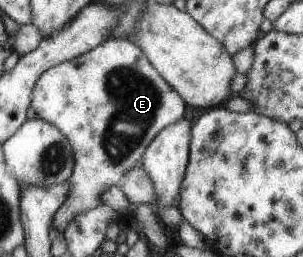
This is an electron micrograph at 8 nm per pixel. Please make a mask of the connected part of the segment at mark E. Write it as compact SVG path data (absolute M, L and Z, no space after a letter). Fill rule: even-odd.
M116 38L103 41L101 44L98 44L95 48L88 50L87 52L81 53L76 57L70 58L69 60L60 62L47 70L44 70L33 83L31 92L30 92L30 106L35 112L38 119L48 122L50 125L60 130L60 133L69 141L69 144L72 148L72 160L73 166L72 171L68 174L66 183L67 183L67 194L64 198L63 204L55 211L55 214L52 218L52 230L54 234L58 234L63 230L75 217L96 207L100 201L99 196L109 188L111 185L118 186L120 178L129 170L134 167L141 166L142 154L145 150L145 147L151 142L151 139L161 130L164 126L175 122L175 119L181 118L183 112L185 112L185 103L183 99L161 78L161 75L151 66L151 63L147 60L147 57L143 56L143 53L133 42Z

